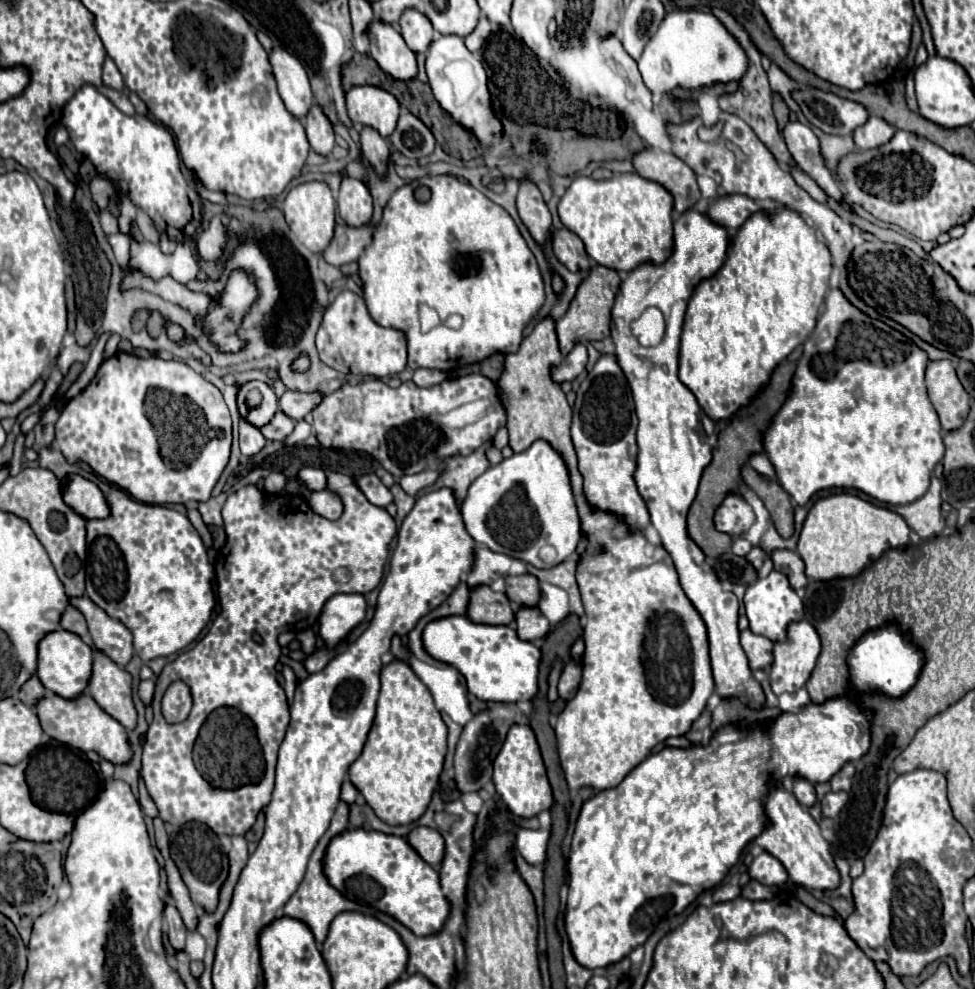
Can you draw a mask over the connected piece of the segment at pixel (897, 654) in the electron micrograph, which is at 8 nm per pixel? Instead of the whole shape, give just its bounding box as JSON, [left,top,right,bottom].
[847,624,923,696]

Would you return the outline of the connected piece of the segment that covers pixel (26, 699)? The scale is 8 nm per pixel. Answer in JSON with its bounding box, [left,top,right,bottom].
[19,674,47,708]

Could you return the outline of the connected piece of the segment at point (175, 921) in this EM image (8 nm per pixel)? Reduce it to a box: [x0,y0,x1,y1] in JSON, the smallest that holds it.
[165,904,187,952]

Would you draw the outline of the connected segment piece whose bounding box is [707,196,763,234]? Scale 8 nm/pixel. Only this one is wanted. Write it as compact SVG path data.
M723 196L709 208L707 214L711 220L723 224L731 234L735 234L751 214L761 210L763 208L747 196Z

